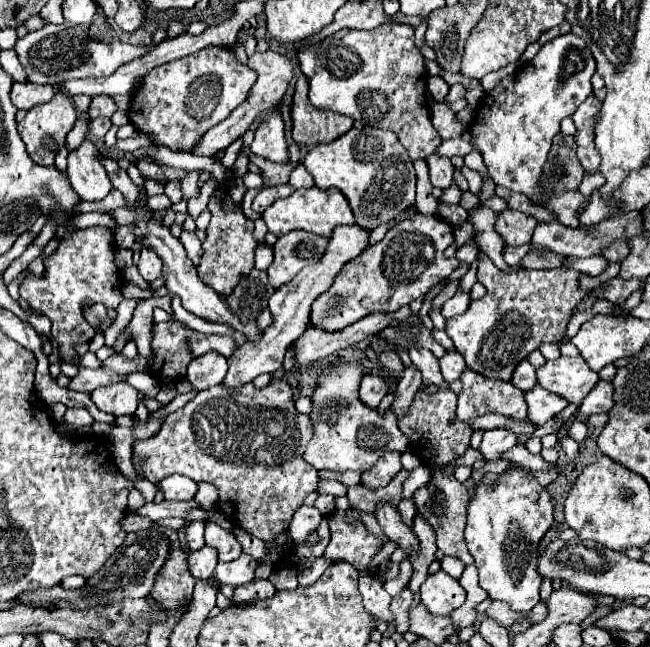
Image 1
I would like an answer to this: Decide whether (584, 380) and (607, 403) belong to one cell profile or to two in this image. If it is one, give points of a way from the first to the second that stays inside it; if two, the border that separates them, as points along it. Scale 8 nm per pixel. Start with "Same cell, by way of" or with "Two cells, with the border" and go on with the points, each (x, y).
Two cells, with the border (577, 406), (580, 406), (583, 403), (583, 400), (594, 390), (594, 387), (596, 387), (600, 380)

